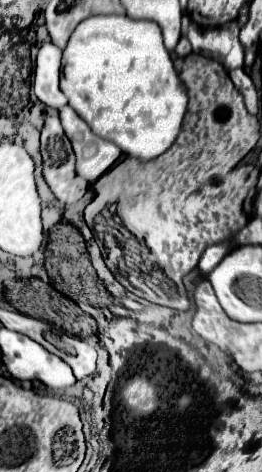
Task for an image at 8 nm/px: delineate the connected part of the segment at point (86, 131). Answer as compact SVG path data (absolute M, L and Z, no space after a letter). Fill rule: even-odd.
M69 105L59 109L59 117L77 155L77 175L95 183L119 159L121 149L115 143L97 137Z

